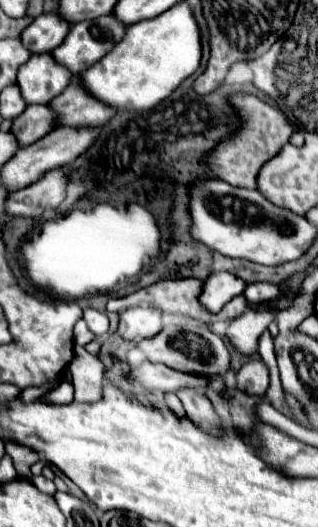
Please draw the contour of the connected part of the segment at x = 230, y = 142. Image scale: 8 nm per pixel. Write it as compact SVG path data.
M230 96L230 104L238 112L242 120L242 128L216 146L214 152L206 156L210 168L220 176L220 180L238 186L238 188L256 188L256 176L270 158L274 158L284 144L288 144L294 126L286 118L286 114L256 96Z

